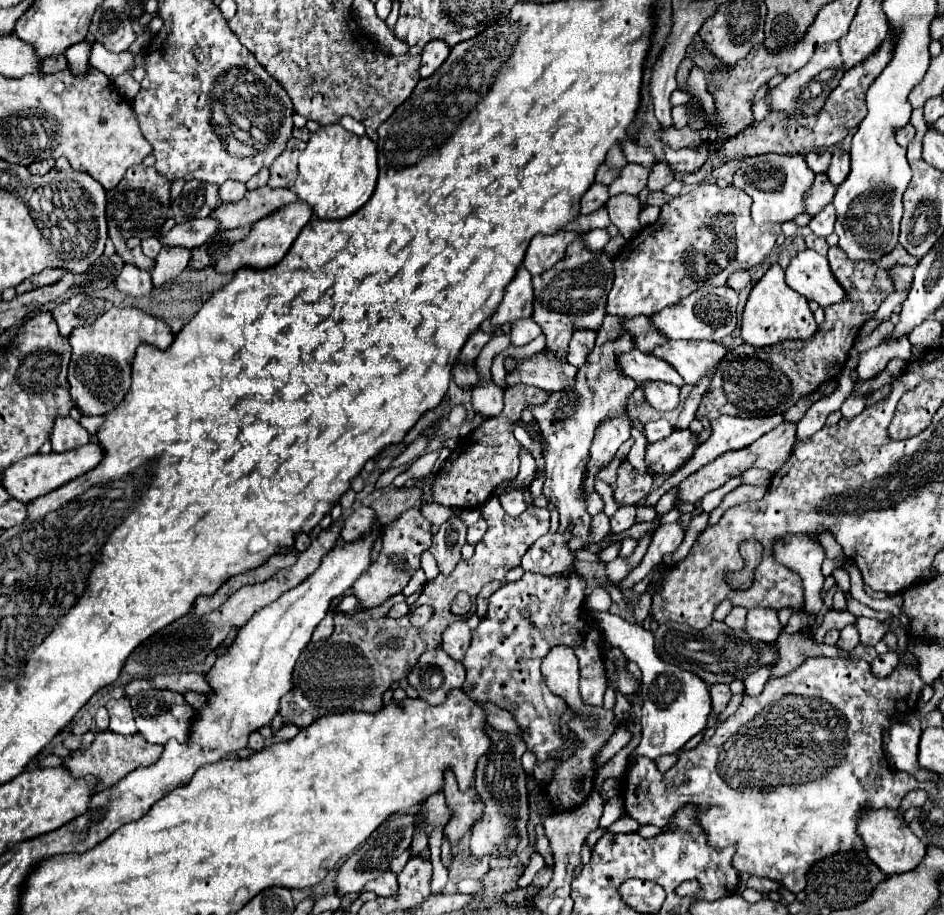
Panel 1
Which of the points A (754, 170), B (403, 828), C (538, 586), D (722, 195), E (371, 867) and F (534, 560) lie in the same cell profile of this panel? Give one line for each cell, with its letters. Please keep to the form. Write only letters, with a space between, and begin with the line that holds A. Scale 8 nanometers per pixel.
A
B E
C
D
F

